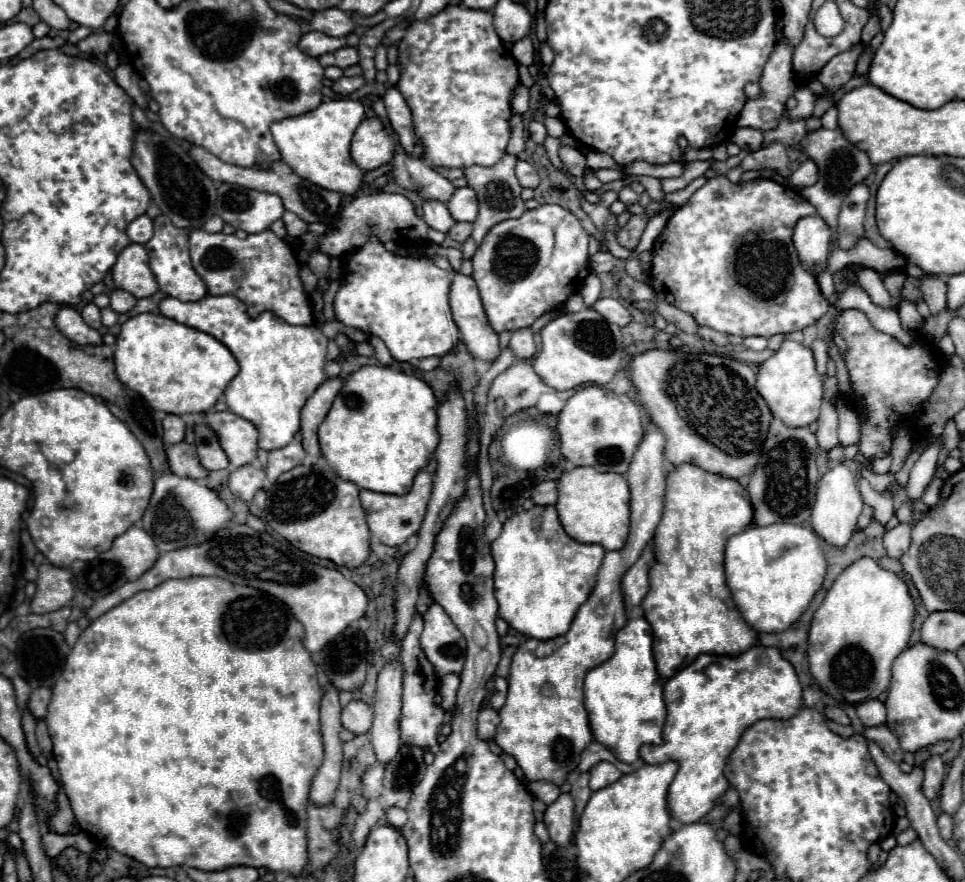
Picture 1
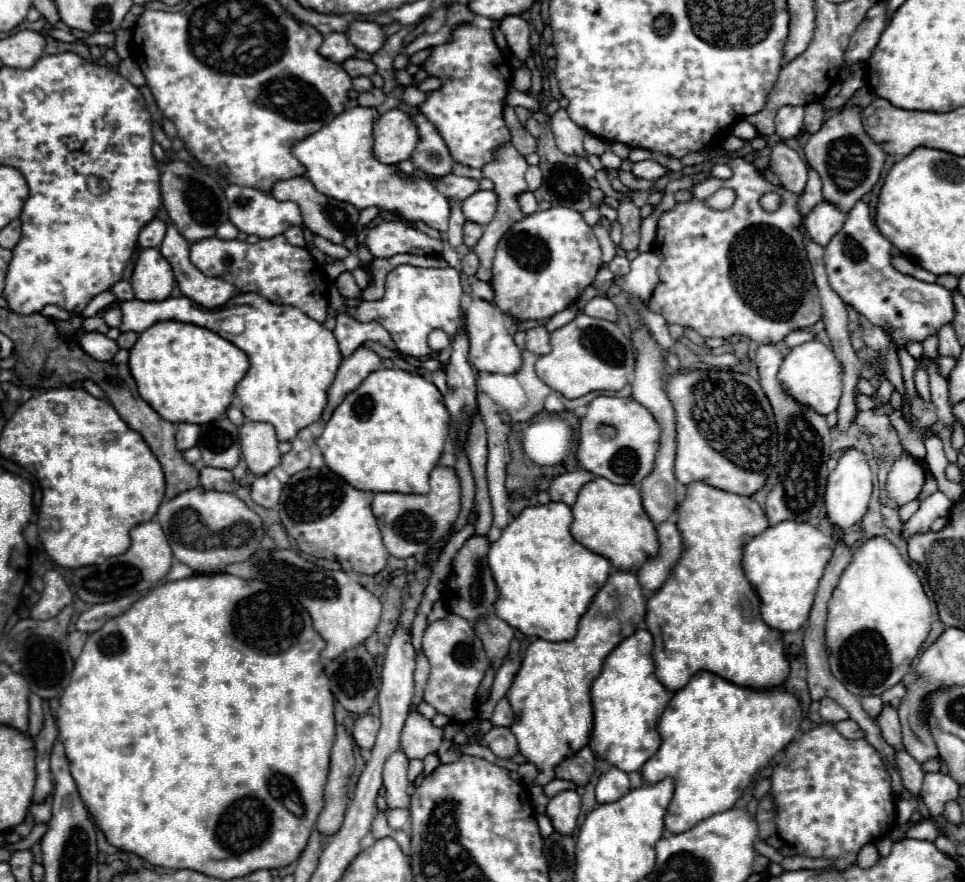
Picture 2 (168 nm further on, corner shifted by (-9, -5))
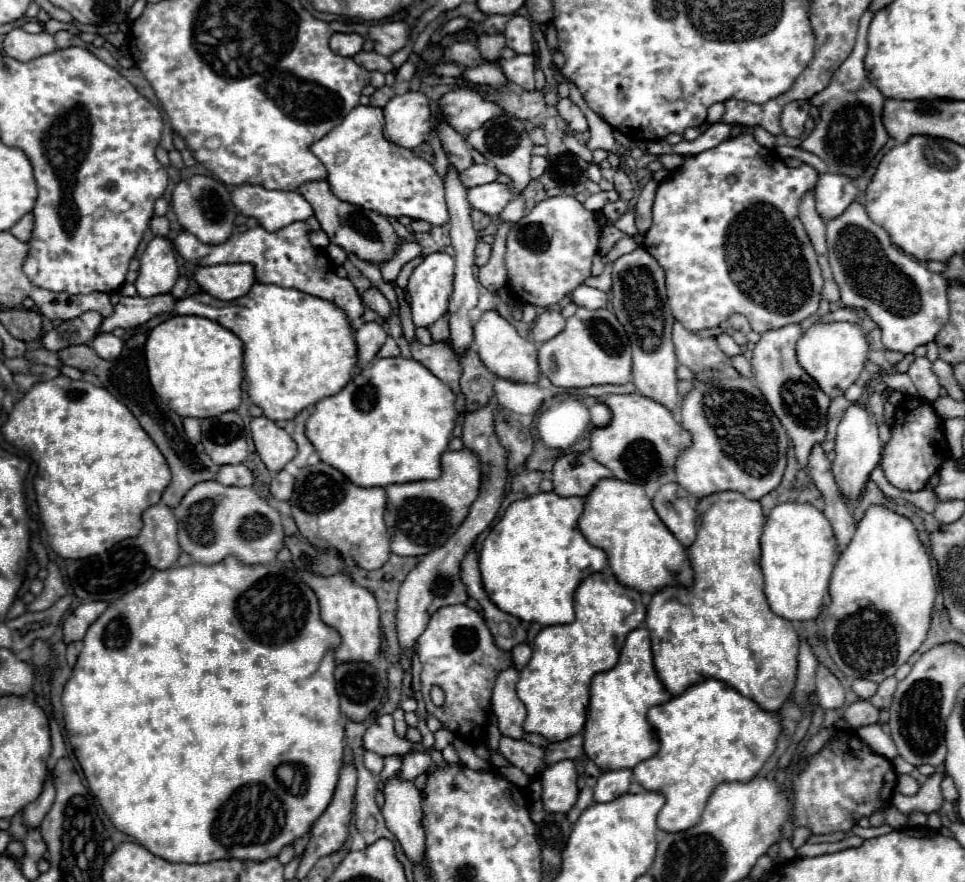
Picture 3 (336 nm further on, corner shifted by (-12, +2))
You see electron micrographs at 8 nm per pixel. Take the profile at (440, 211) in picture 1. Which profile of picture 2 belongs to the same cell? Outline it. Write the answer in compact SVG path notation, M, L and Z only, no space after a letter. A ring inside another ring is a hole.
M347 108L321 130L297 142L291 148L291 154L305 166L305 176L321 194L337 198L341 202L349 202L357 210L363 210L367 206L379 206L381 210L399 212L409 222L423 220L431 228L447 232L447 222L451 216L449 200L439 194L427 178L405 178L395 166L381 164L373 158L373 122L373 108Z

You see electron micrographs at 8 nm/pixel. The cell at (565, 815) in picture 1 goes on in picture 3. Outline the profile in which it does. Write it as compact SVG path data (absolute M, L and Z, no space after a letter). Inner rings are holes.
M568 759L546 767L546 771L540 777L544 809L550 813L568 813L578 799L576 781L576 767Z

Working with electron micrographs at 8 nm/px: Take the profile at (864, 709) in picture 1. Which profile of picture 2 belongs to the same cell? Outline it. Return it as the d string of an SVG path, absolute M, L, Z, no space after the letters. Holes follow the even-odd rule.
M869 696L869 698L861 698L861 706L863 710L871 716L871 718L877 718L883 710L883 702L879 696Z

